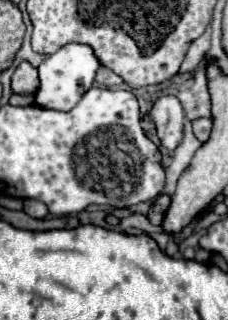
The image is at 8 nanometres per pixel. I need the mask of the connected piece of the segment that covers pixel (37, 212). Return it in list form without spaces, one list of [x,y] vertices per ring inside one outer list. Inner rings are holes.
[[[25,200],[23,204],[25,204],[23,210],[25,210],[31,218],[45,218],[45,216],[49,214],[47,206],[45,206],[43,202],[39,202],[39,200]]]

